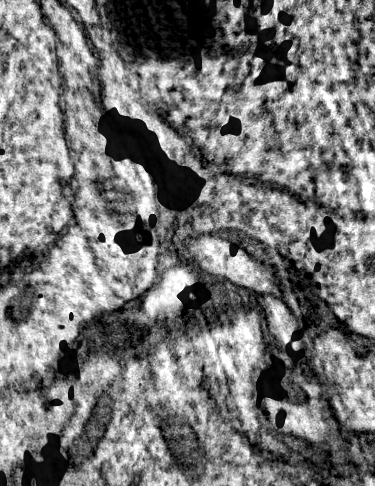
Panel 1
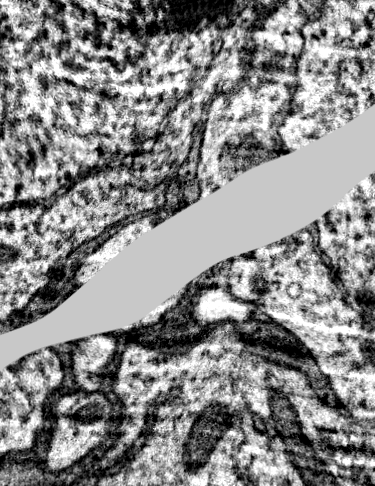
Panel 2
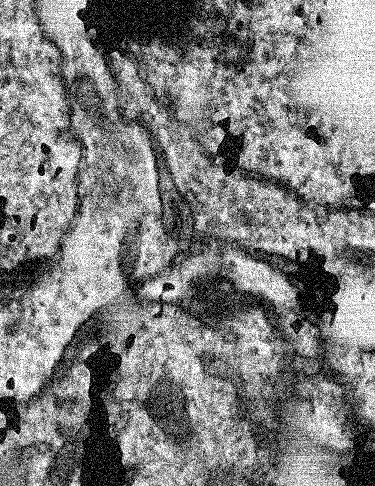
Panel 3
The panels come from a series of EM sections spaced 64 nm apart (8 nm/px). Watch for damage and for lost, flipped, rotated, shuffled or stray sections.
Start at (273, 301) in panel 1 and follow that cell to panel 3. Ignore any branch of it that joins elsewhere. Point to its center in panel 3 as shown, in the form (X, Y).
(304, 335)

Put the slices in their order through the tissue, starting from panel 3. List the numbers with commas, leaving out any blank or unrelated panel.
3, 2, 1

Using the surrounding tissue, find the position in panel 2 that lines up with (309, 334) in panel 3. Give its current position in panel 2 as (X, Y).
(77, 353)

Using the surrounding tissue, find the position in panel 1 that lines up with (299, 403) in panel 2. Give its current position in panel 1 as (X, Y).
(93, 384)

